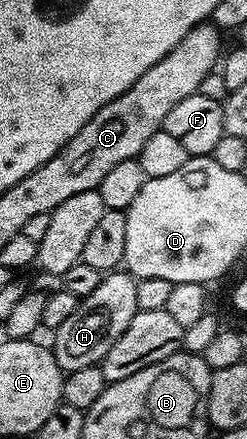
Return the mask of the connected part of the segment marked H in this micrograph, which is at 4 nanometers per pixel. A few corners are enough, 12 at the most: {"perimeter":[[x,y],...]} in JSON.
{"perimeter":[[107,273],[53,331],[63,372],[99,365],[138,311],[134,275]]}

